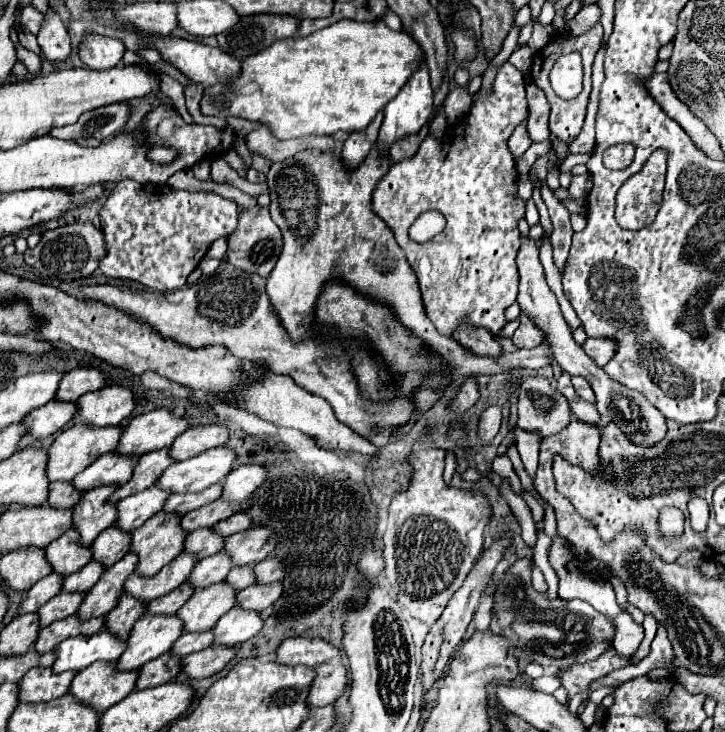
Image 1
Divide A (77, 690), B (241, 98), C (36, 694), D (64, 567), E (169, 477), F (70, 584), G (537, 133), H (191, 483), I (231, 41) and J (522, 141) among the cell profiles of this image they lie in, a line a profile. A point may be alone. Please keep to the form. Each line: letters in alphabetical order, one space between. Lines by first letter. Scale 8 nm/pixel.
A
B
C
D
E H
F
G
I
J

